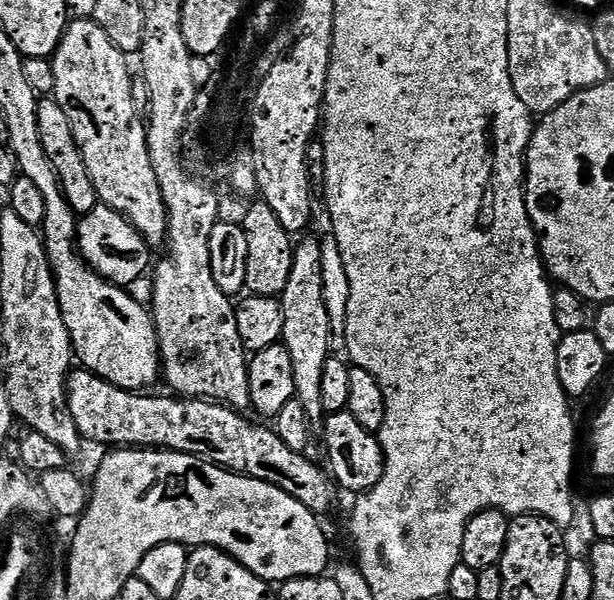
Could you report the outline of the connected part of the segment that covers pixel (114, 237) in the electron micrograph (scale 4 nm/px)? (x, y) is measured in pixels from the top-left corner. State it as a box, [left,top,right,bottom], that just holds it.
[76,204,152,288]

